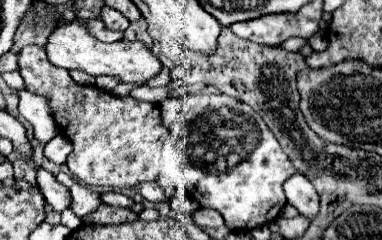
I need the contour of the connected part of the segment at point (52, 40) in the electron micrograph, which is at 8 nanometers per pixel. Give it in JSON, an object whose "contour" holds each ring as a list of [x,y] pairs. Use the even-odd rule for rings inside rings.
{"contour":[[[72,20],[64,26],[58,26],[50,32],[48,44],[46,44],[48,60],[54,66],[66,68],[66,70],[82,70],[92,76],[118,76],[122,82],[134,82],[134,84],[146,84],[152,76],[156,76],[162,68],[160,60],[142,44],[142,42],[130,42],[120,40],[114,44],[104,44],[96,36],[92,36],[82,20]]]}

